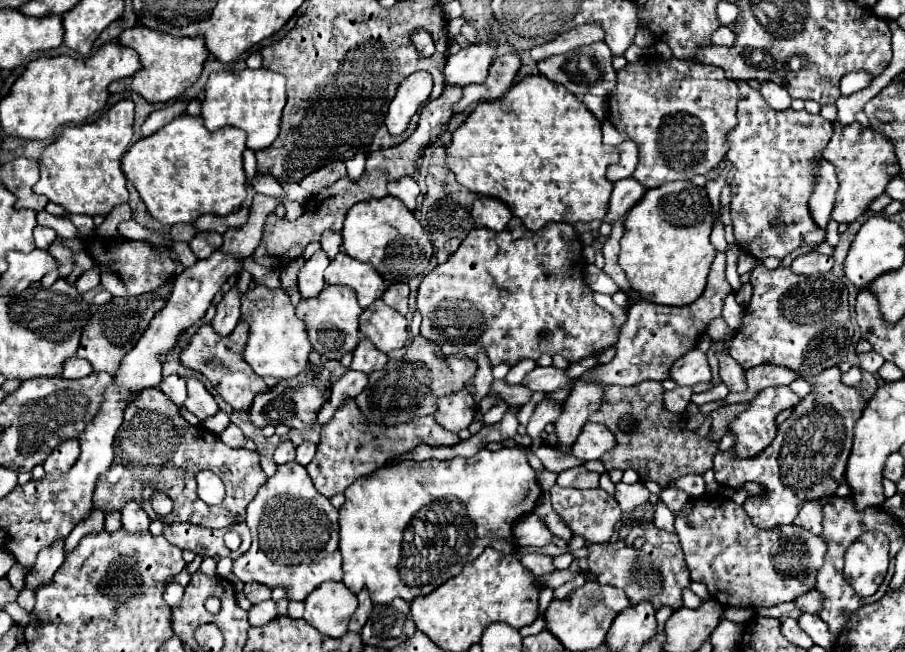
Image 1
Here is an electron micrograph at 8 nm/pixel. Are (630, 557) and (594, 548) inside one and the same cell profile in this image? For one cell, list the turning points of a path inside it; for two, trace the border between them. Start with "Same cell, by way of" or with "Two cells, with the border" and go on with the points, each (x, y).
Same cell, by way of (610, 563)

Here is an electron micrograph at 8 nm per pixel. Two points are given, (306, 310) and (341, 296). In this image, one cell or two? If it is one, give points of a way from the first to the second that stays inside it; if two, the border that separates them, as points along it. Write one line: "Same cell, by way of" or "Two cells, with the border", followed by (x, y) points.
Same cell, by way of (324, 307)

